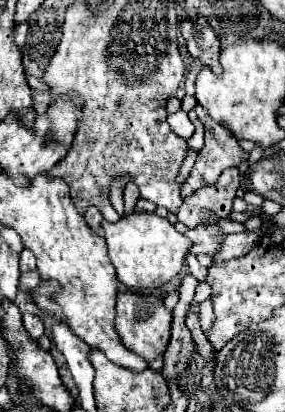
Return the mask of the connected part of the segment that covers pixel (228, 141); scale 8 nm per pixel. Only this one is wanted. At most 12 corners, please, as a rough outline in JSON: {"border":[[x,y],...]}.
{"border":[[195,107],[205,125],[205,145],[183,185],[191,195],[249,159],[249,153],[213,121],[207,109]]}

